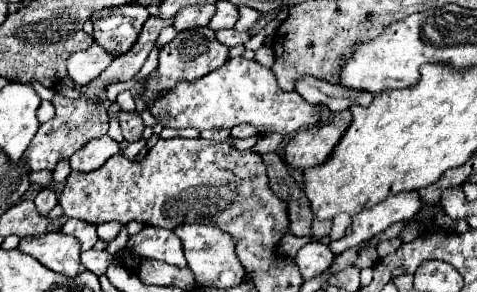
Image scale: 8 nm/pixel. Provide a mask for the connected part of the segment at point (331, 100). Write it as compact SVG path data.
M304 76L296 84L296 92L308 102L308 104L326 104L332 112L340 112L344 108L350 108L352 104L368 106L372 94L362 90L346 90L346 86L334 86L322 80L316 80L312 76Z

